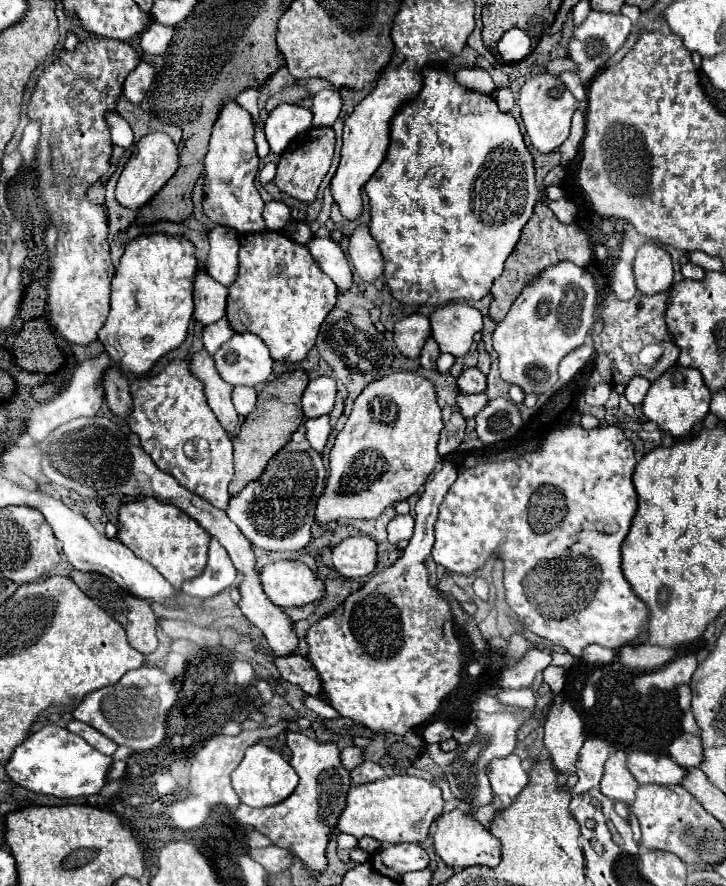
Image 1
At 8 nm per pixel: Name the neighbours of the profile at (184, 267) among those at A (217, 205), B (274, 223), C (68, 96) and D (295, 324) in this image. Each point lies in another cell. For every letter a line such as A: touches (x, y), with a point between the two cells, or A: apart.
A: apart
B: apart
C: touches (109, 303)
D: apart

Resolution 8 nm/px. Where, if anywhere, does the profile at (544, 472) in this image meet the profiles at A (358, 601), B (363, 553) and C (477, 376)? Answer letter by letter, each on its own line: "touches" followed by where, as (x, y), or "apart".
A: touches (438, 513)
B: apart
C: apart

